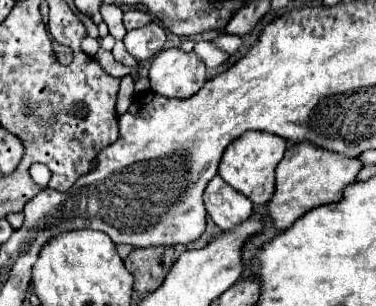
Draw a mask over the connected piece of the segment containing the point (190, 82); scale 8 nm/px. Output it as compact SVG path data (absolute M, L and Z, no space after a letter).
M164 49L154 57L148 77L154 93L166 99L188 99L204 85L206 65L192 51Z

